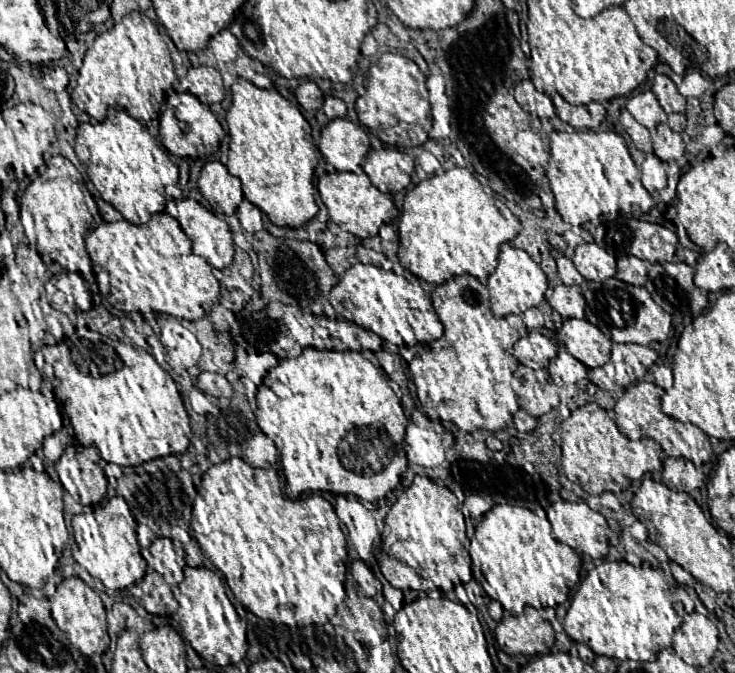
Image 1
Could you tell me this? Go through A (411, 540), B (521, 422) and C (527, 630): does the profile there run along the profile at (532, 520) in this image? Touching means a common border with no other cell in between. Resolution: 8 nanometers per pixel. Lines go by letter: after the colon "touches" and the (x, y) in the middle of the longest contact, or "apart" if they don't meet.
A: touches (470, 557)
B: apart
C: touches (522, 610)

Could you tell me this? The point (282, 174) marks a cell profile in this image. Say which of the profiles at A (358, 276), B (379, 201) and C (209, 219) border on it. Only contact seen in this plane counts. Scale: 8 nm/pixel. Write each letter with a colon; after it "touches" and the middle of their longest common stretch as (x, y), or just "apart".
A: apart
B: touches (315, 187)
C: apart

